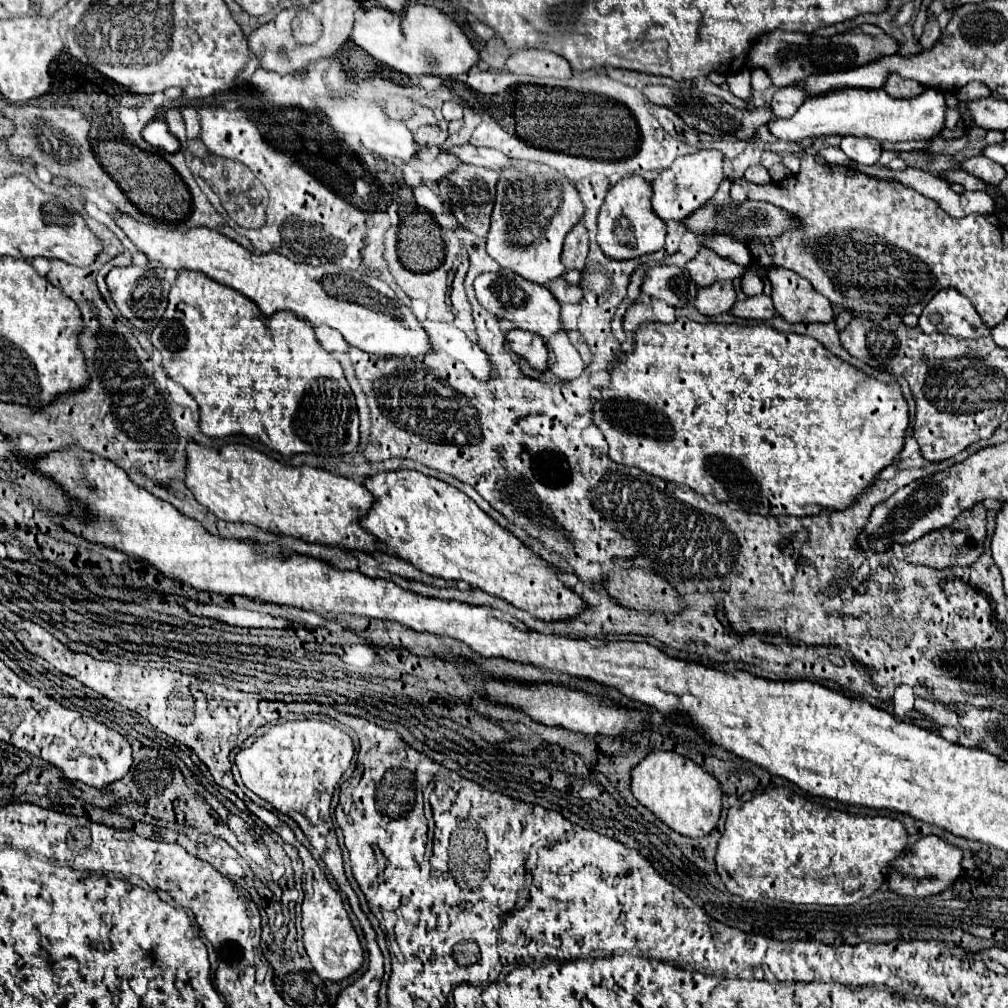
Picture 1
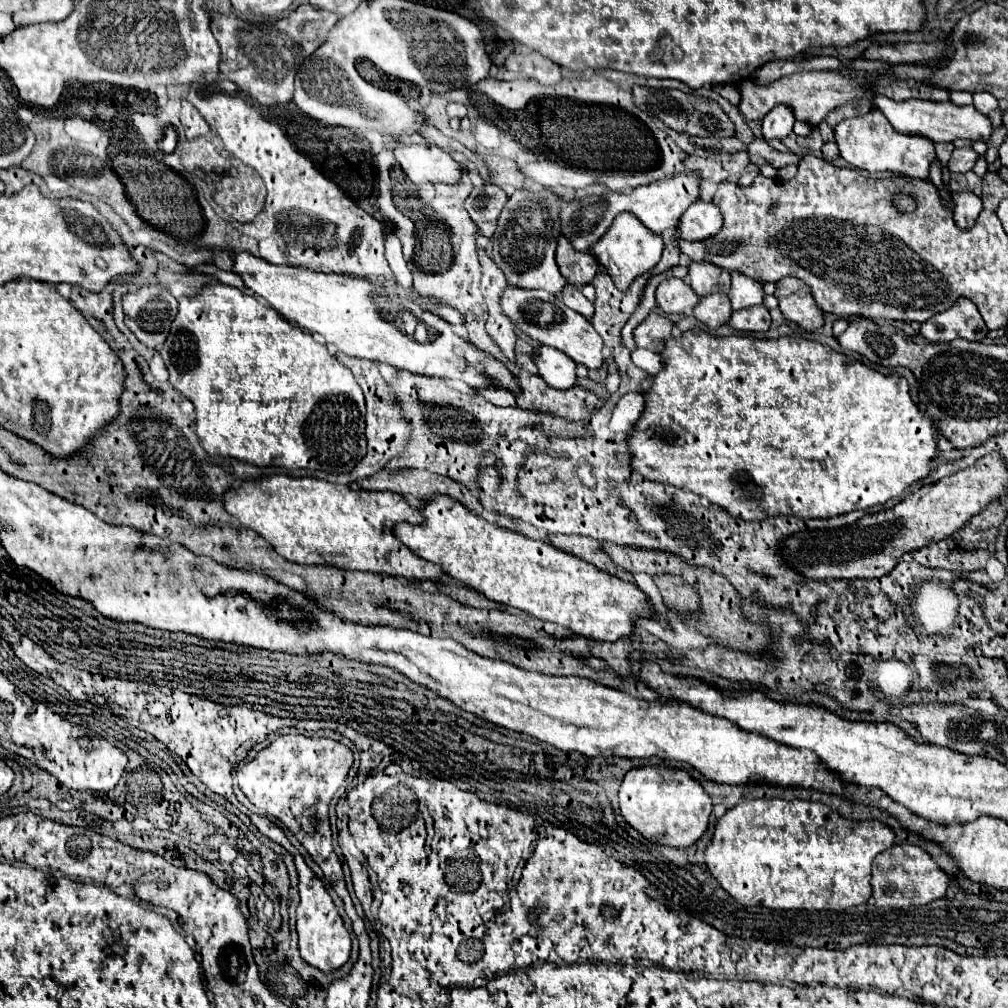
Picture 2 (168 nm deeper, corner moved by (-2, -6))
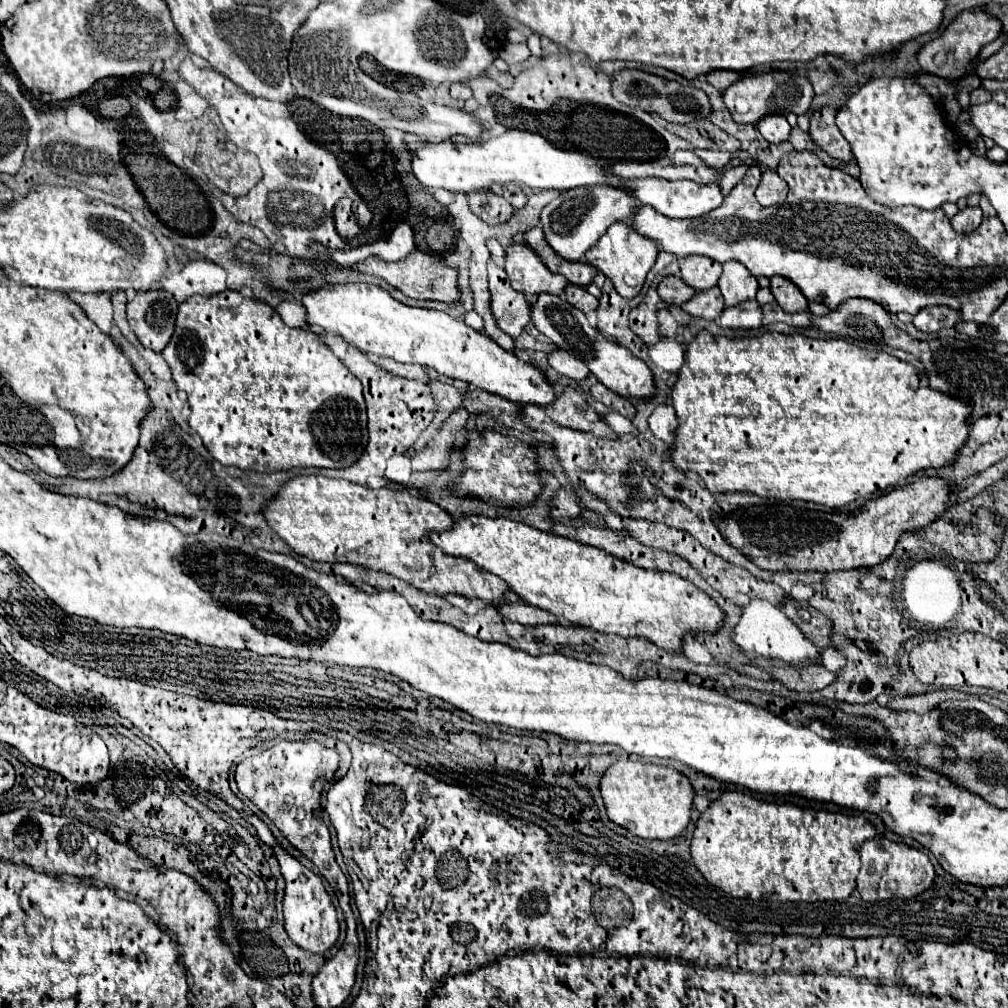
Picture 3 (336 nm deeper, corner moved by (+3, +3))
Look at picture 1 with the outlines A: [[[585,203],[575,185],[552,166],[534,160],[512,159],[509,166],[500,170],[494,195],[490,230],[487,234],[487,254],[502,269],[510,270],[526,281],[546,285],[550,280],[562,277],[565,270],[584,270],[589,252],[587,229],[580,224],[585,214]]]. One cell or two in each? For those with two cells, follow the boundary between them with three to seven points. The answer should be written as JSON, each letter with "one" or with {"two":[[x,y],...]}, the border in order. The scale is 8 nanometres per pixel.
{"A":{"two":[[579,224],[577,223],[566,234],[562,243],[560,262],[566,269]]}}

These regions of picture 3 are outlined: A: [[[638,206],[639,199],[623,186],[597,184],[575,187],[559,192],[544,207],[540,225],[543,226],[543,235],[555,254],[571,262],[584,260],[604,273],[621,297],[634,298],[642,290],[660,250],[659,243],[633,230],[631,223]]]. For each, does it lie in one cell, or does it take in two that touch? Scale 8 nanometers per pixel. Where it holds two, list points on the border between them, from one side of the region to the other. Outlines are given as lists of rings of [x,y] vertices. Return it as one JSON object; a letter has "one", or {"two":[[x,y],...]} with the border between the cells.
{"A":{"two":[[630,224],[623,220],[614,221],[584,253],[584,259]]}}

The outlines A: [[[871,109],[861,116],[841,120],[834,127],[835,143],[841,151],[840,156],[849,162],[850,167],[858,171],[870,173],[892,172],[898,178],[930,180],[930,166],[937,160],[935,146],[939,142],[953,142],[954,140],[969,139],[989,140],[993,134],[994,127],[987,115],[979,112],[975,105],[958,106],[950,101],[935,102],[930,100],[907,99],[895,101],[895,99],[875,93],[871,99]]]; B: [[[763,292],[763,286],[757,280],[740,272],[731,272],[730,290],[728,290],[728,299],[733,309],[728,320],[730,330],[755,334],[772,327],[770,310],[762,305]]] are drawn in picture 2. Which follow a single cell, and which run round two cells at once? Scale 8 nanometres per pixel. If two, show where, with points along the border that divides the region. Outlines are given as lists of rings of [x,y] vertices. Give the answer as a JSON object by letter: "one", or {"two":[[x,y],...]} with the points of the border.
{"A":{"two":[[872,108],[876,107],[899,131],[924,135],[935,143]]},"B":{"two":[[761,305],[750,305],[733,311]]}}

